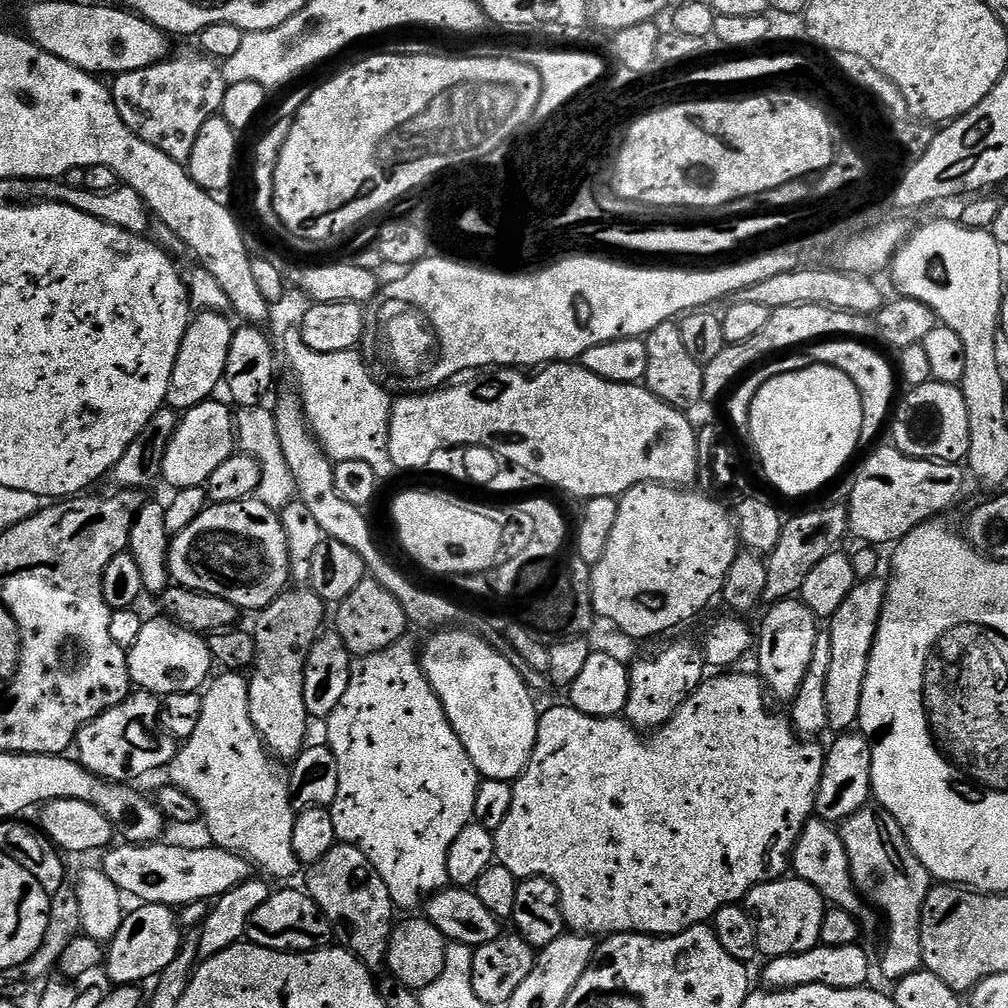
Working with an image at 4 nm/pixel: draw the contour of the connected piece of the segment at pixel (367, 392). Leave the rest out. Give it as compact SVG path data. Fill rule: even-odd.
M292 330L284 336L282 352L288 355L288 364L296 375L295 387L304 404L304 413L308 416L308 424L312 433L320 440L330 459L336 464L342 462L366 462L366 466L374 469L374 474L381 482L388 482L398 472L394 458L390 458L390 420L392 418L393 397L387 388L383 388L372 376L359 351L335 352L322 354L318 350L310 350L298 330Z

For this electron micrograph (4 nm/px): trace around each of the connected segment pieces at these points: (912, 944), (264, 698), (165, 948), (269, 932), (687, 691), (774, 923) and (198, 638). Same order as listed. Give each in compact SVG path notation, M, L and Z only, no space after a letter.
M869 806L858 810L849 820L839 825L838 831L850 858L852 884L869 905L884 915L888 923L888 941L878 960L878 972L889 982L906 978L924 968L922 958L922 910L934 878L914 854L902 826L884 808Z
M300 586L293 590L285 590L270 606L259 609L254 627L256 638L256 663L250 669L249 714L250 721L257 728L258 734L264 740L264 745L273 757L284 762L295 761L304 751L308 740L308 723L310 717L306 710L304 683L306 682L306 658L314 646L314 642L322 635L324 624L325 600L317 592Z
M141 903L127 913L118 934L107 945L106 967L108 976L116 986L126 984L143 985L143 980L151 981L160 975L180 952L182 929L177 913L166 904Z
M284 886L279 890L273 891L272 896L262 902L262 906L258 906L258 910L254 910L254 914L248 923L247 939L253 944L269 948L275 952L317 952L320 948L329 947L334 940L334 929L326 918L326 914L312 901L307 891L296 888L288 888L292 886Z
M676 640L668 644L657 656L644 656L641 660L631 661L628 669L630 680L630 694L622 713L637 732L651 734L657 728L663 728L674 714L698 690L698 686L706 679L706 665L703 651L696 648L688 640Z
M781 878L757 884L748 891L742 904L754 922L758 946L765 957L798 954L820 944L826 901L820 891L805 880Z
M171 618L163 619L145 619L142 634L138 634L138 642L127 649L128 669L133 685L157 698L183 692L200 692L214 672L214 661L207 639L201 633L183 628Z

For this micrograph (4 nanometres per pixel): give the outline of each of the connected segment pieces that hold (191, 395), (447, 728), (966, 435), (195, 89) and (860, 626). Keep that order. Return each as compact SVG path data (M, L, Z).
M200 312L189 323L174 362L174 374L170 378L170 390L166 401L167 407L183 414L194 406L213 399L217 395L216 387L224 384L226 362L230 358L230 342L234 324L227 315L219 312Z
M405 638L396 644L391 644L386 650L378 650L369 656L359 657L352 665L350 686L346 686L346 694L342 694L342 702L338 702L338 706L326 717L326 724L328 724L326 744L332 749L334 758L338 758L338 794L330 806L336 839L341 844L353 844L355 848L362 850L362 854L366 854L366 858L370 858L382 882L386 882L386 890L390 890L390 898L397 909L416 908L419 904L421 907L427 897L449 887L446 858L450 854L450 846L454 846L454 838L462 834L467 824L473 823L474 798L478 798L478 786L482 779L470 754L466 754L466 746L462 746L458 734L454 734L454 726L450 726L446 718L446 710L438 694L434 694L426 678L421 653L410 640Z
M929 382L907 394L904 401L901 399L895 405L890 420L891 443L895 448L919 460L935 460L942 464L963 461L970 450L970 414L966 414L966 402L959 387Z
M193 50L184 52L181 56L174 56L165 58L154 66L146 66L142 70L119 73L113 79L116 81L110 84L110 91L122 122L126 122L126 126L135 136L142 138L142 142L162 150L162 154L174 158L174 162L187 165L194 150L194 142L198 142L198 130L202 130L209 118L219 113L222 98L226 98L228 84L224 81L221 65L199 51Z
M883 579L861 580L827 621L826 631L830 634L830 671L826 674L826 718L833 733L843 734L857 727L862 706L862 682L866 682L866 666L887 593L888 585Z

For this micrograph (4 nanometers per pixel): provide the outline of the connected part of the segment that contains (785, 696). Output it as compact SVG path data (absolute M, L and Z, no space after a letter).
M799 598L778 600L769 608L772 609L765 614L764 621L760 624L760 632L758 628L758 643L754 648L756 664L760 667L758 675L764 681L765 689L773 697L776 695L778 699L784 700L784 702L790 702L798 694L798 686L802 686L802 678L806 678L806 670L810 670L810 658L814 658L814 642L821 629L816 625L818 624L816 615Z

